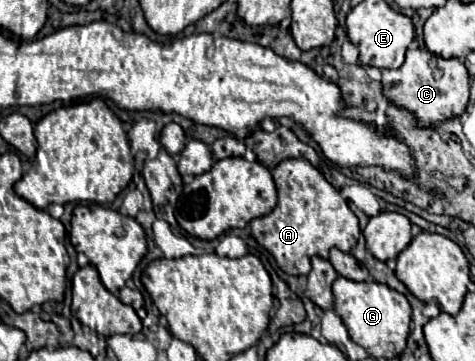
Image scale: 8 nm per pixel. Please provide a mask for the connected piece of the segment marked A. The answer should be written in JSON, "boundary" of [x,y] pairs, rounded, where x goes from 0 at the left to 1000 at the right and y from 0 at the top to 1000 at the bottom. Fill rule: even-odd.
{"boundary":[[[600,440],[571,474],[587,557],[583,573],[554,601],[528,612],[533,657],[549,673],[583,723],[583,734],[608,762],[634,762],[655,751],[655,712],[672,706],[680,717],[693,712],[697,684],[714,684],[718,695],[735,695],[756,651],[756,607],[735,579],[735,562],[718,546],[718,535],[676,485],[642,440]]]}

